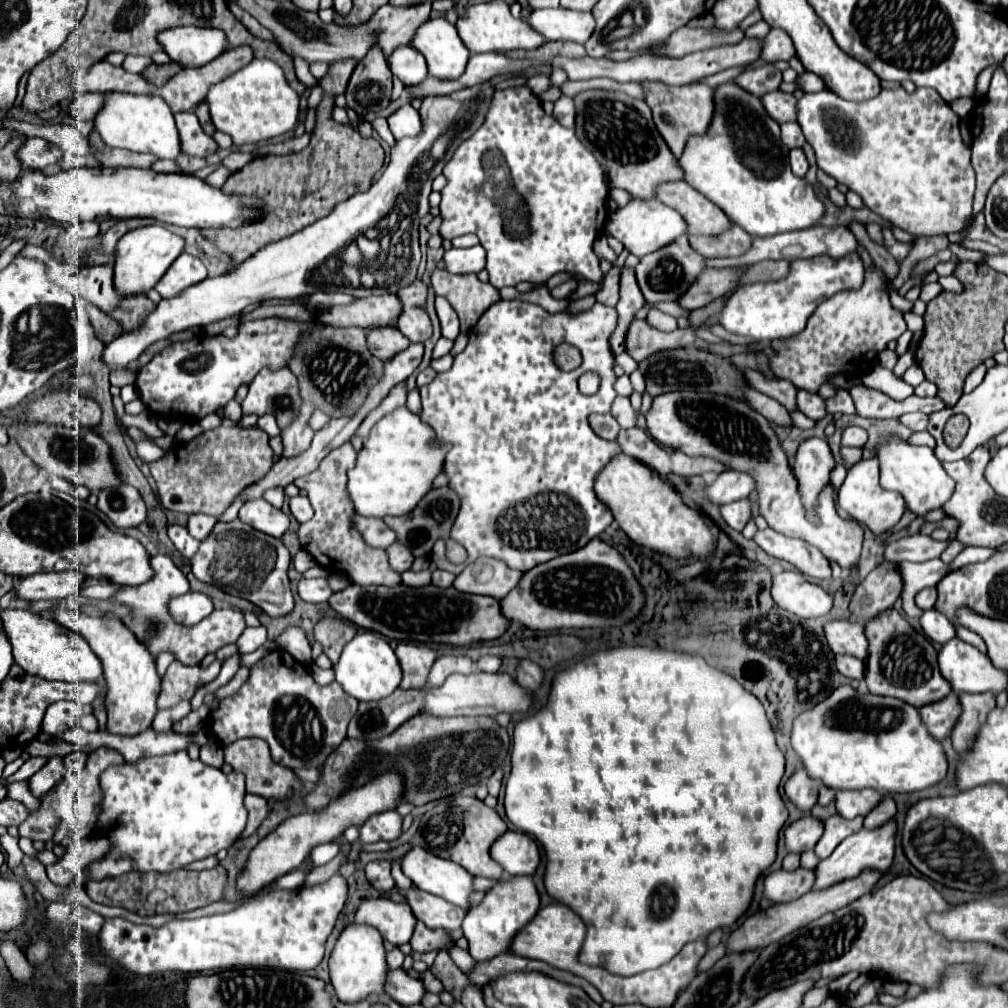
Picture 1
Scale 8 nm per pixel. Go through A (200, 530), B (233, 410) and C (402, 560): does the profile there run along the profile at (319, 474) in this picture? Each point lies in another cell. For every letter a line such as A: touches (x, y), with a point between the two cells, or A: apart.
A: apart
B: apart
C: touches (389, 564)

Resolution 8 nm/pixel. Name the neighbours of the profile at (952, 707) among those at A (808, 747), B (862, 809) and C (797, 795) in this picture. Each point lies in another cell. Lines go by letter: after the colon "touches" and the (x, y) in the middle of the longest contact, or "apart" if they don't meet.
A: touches (926, 728)
B: apart
C: apart

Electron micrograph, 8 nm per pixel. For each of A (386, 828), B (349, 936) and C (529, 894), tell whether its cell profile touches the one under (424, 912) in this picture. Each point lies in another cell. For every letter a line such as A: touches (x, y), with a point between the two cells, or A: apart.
A: apart
B: apart
C: touches (462, 919)

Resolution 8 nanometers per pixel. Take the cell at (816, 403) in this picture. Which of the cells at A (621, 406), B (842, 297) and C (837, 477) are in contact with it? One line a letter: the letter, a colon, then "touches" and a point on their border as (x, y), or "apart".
A: apart
B: touches (807, 390)
C: apart

